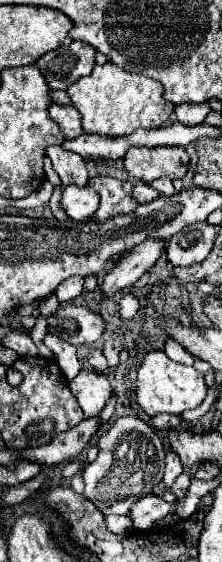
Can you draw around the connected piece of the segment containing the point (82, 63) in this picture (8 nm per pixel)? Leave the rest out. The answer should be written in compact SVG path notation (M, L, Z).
M73 41L71 45L63 45L57 51L45 53L37 67L45 75L51 89L67 89L71 87L83 73L91 73L95 65L95 49L85 41Z

